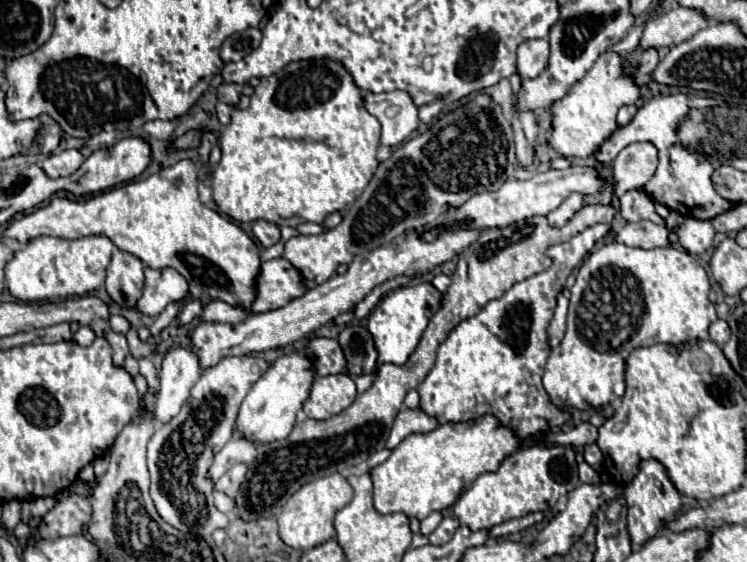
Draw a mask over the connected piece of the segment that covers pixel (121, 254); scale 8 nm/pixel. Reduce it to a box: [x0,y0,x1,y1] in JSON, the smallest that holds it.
[106,251,144,307]

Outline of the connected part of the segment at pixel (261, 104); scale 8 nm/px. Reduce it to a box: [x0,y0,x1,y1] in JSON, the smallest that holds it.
[212,59,380,227]

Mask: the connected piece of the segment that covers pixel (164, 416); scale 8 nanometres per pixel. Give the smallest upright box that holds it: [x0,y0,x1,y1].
[156,347,200,423]

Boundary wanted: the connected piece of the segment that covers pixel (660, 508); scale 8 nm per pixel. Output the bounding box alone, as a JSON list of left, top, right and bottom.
[624,459,682,543]

